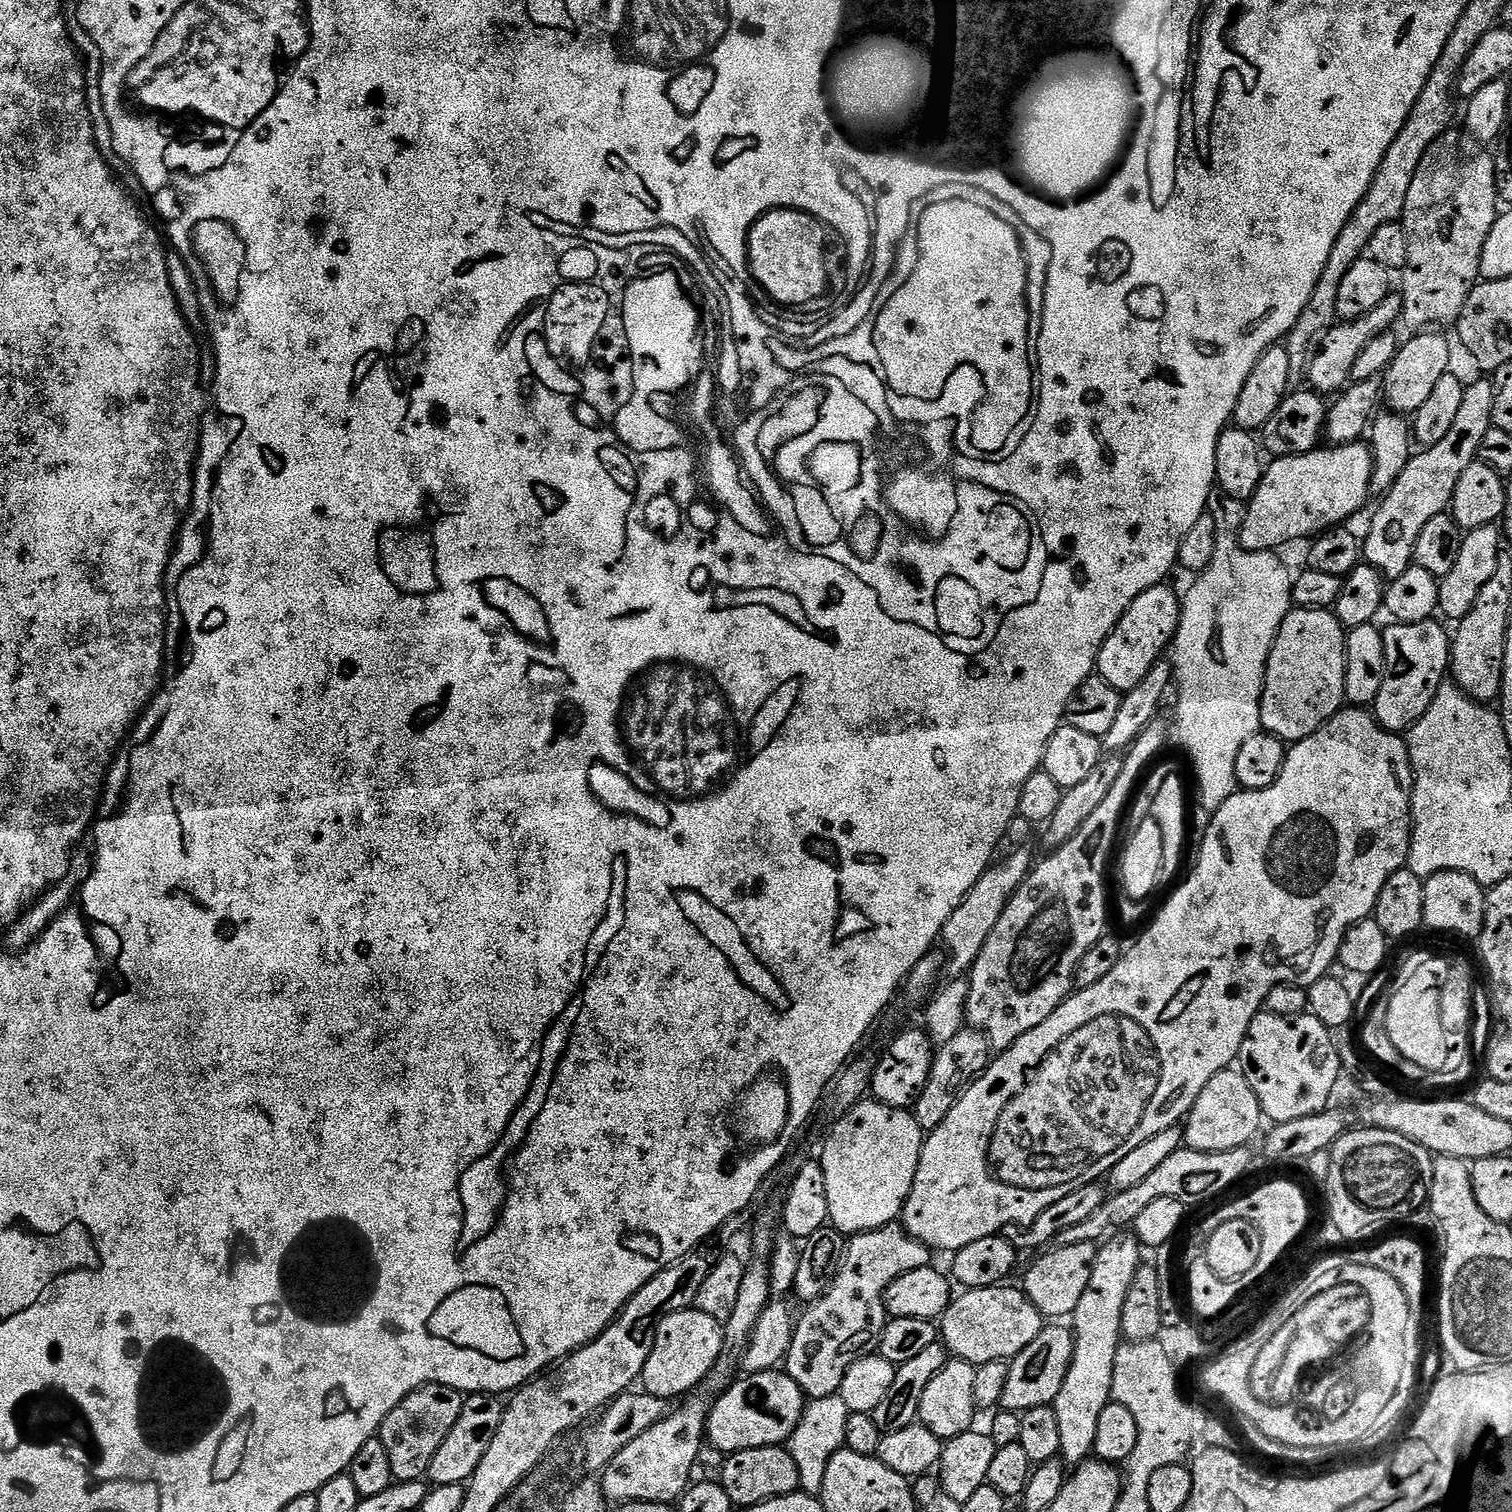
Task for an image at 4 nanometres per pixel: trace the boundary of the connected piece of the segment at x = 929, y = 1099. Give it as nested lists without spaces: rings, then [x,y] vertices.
[[[967,1026],[958,1034],[954,1034],[954,1038],[950,1038],[950,1042],[939,1045],[935,1049],[926,1090],[922,1090],[914,1109],[916,1121],[925,1133],[933,1132],[935,1128],[942,1126],[946,1114],[950,1114],[950,1110],[954,1110],[960,1095],[986,1071],[993,1056],[994,1049],[988,1039],[978,1030]]]

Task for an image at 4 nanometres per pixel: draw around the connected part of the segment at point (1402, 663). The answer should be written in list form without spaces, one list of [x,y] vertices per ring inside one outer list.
[[[1435,619],[1414,622],[1413,624],[1389,623],[1389,628],[1383,629],[1384,649],[1386,650],[1386,670],[1382,690],[1378,690],[1378,698],[1374,705],[1376,721],[1388,732],[1407,733],[1430,710],[1436,695],[1440,693],[1440,685],[1445,683],[1450,672],[1450,636],[1444,633],[1445,625],[1436,624]]]

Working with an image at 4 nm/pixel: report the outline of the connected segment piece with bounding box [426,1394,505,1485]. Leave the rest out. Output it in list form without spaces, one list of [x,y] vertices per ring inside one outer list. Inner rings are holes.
[[[472,1394],[465,1399],[462,1414],[458,1422],[454,1422],[454,1430],[446,1434],[446,1442],[438,1446],[438,1454],[434,1454],[428,1467],[426,1476],[433,1485],[467,1485],[474,1470],[478,1470],[478,1462],[482,1462],[494,1434],[498,1434],[498,1426],[502,1426],[505,1405],[502,1400],[500,1404],[500,1400],[501,1397],[496,1394]]]

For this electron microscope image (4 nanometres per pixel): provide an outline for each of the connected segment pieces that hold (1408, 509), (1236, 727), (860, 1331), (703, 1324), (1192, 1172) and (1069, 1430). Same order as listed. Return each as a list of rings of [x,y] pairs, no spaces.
[[[1484,378],[1469,383],[1446,438],[1442,438],[1442,442],[1433,448],[1417,451],[1406,470],[1402,470],[1398,482],[1394,482],[1388,495],[1379,501],[1380,509],[1372,516],[1368,537],[1365,535],[1362,540],[1362,556],[1367,564],[1378,569],[1385,581],[1394,581],[1413,567],[1412,555],[1418,534],[1422,534],[1422,529],[1426,522],[1430,522],[1430,518],[1438,518],[1451,509],[1458,478],[1462,478],[1466,466],[1478,459],[1482,438],[1486,438],[1488,431],[1493,428],[1493,414],[1494,390],[1491,379]]]
[[[1217,491],[1208,500],[1208,510],[1206,513],[1210,518],[1214,518],[1214,530],[1216,531],[1216,545],[1214,546],[1214,558],[1206,571],[1199,573],[1192,584],[1192,589],[1188,593],[1183,593],[1180,606],[1180,625],[1176,631],[1176,636],[1172,640],[1170,649],[1170,663],[1174,677],[1174,692],[1180,695],[1180,701],[1176,704],[1176,736],[1180,739],[1180,744],[1184,747],[1184,752],[1188,755],[1188,760],[1192,763],[1192,772],[1196,775],[1196,788],[1200,791],[1200,804],[1208,814],[1218,811],[1222,802],[1230,798],[1238,791],[1236,775],[1234,774],[1234,762],[1238,758],[1238,750],[1242,750],[1242,742],[1250,738],[1250,734],[1261,731],[1260,727],[1260,699],[1264,689],[1264,675],[1266,665],[1268,665],[1268,655],[1272,649],[1272,643],[1276,641],[1278,630],[1286,618],[1286,614],[1292,611],[1292,582],[1293,573],[1288,573],[1288,568],[1279,560],[1275,551],[1271,552],[1251,552],[1240,547],[1240,531],[1242,522],[1246,518],[1245,501],[1238,498],[1230,498],[1226,493]]]
[[[900,1222],[847,1237],[844,1257],[840,1259],[836,1276],[825,1292],[805,1307],[808,1309],[801,1316],[799,1313],[792,1329],[792,1341],[786,1357],[786,1371],[790,1378],[794,1378],[794,1382],[798,1382],[798,1386],[809,1401],[837,1395],[842,1386],[842,1378],[846,1378],[846,1370],[850,1370],[854,1362],[873,1355],[879,1349],[882,1330],[890,1319],[884,1305],[884,1295],[890,1282],[894,1282],[910,1270],[929,1267],[933,1263],[932,1256],[934,1257],[933,1249],[915,1240]]]
[[[695,1306],[662,1318],[656,1327],[654,1350],[650,1350],[650,1358],[646,1358],[642,1377],[643,1391],[670,1401],[687,1397],[693,1390],[699,1389],[712,1372],[720,1357],[723,1341],[721,1321],[710,1318],[710,1314],[702,1314]]]
[[[1181,1146],[1177,1152],[1170,1154],[1170,1158],[1166,1158],[1166,1162],[1161,1162],[1143,1182],[1138,1182],[1138,1186],[1130,1186],[1130,1190],[1109,1195],[1104,1204],[1098,1206],[1094,1214],[1090,1214],[1090,1218],[1078,1222],[1078,1226],[1070,1226],[1070,1230],[1062,1230],[1062,1234],[1052,1240],[1051,1247],[1061,1248],[1078,1246],[1078,1242],[1103,1241],[1109,1234],[1132,1226],[1142,1210],[1158,1198],[1176,1198],[1185,1206],[1212,1200],[1219,1192],[1226,1191],[1231,1184],[1238,1183],[1247,1174],[1248,1167],[1252,1164],[1252,1150],[1251,1147],[1245,1146],[1225,1152],[1196,1152],[1193,1148]]]
[[[1120,1234],[1109,1239],[1096,1253],[1094,1270],[1090,1274],[1082,1299],[1070,1317],[1074,1338],[1074,1356],[1062,1390],[1058,1390],[1055,1402],[1060,1435],[1060,1456],[1065,1465],[1077,1466],[1093,1455],[1094,1433],[1098,1431],[1098,1418],[1112,1400],[1114,1382],[1114,1358],[1122,1343],[1122,1306],[1126,1306],[1126,1294],[1134,1282],[1134,1274],[1142,1263],[1141,1245],[1135,1235]]]

